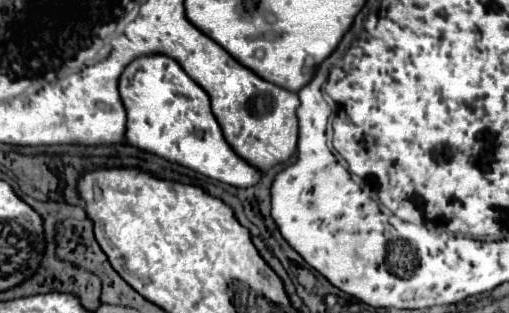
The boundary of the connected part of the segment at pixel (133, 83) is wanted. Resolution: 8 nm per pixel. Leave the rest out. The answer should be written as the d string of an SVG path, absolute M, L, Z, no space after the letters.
M162 54L134 58L124 68L118 90L128 114L128 144L230 186L248 188L260 180L260 170L236 156L236 152L228 146L216 118L210 112L208 94L182 70L176 60Z

